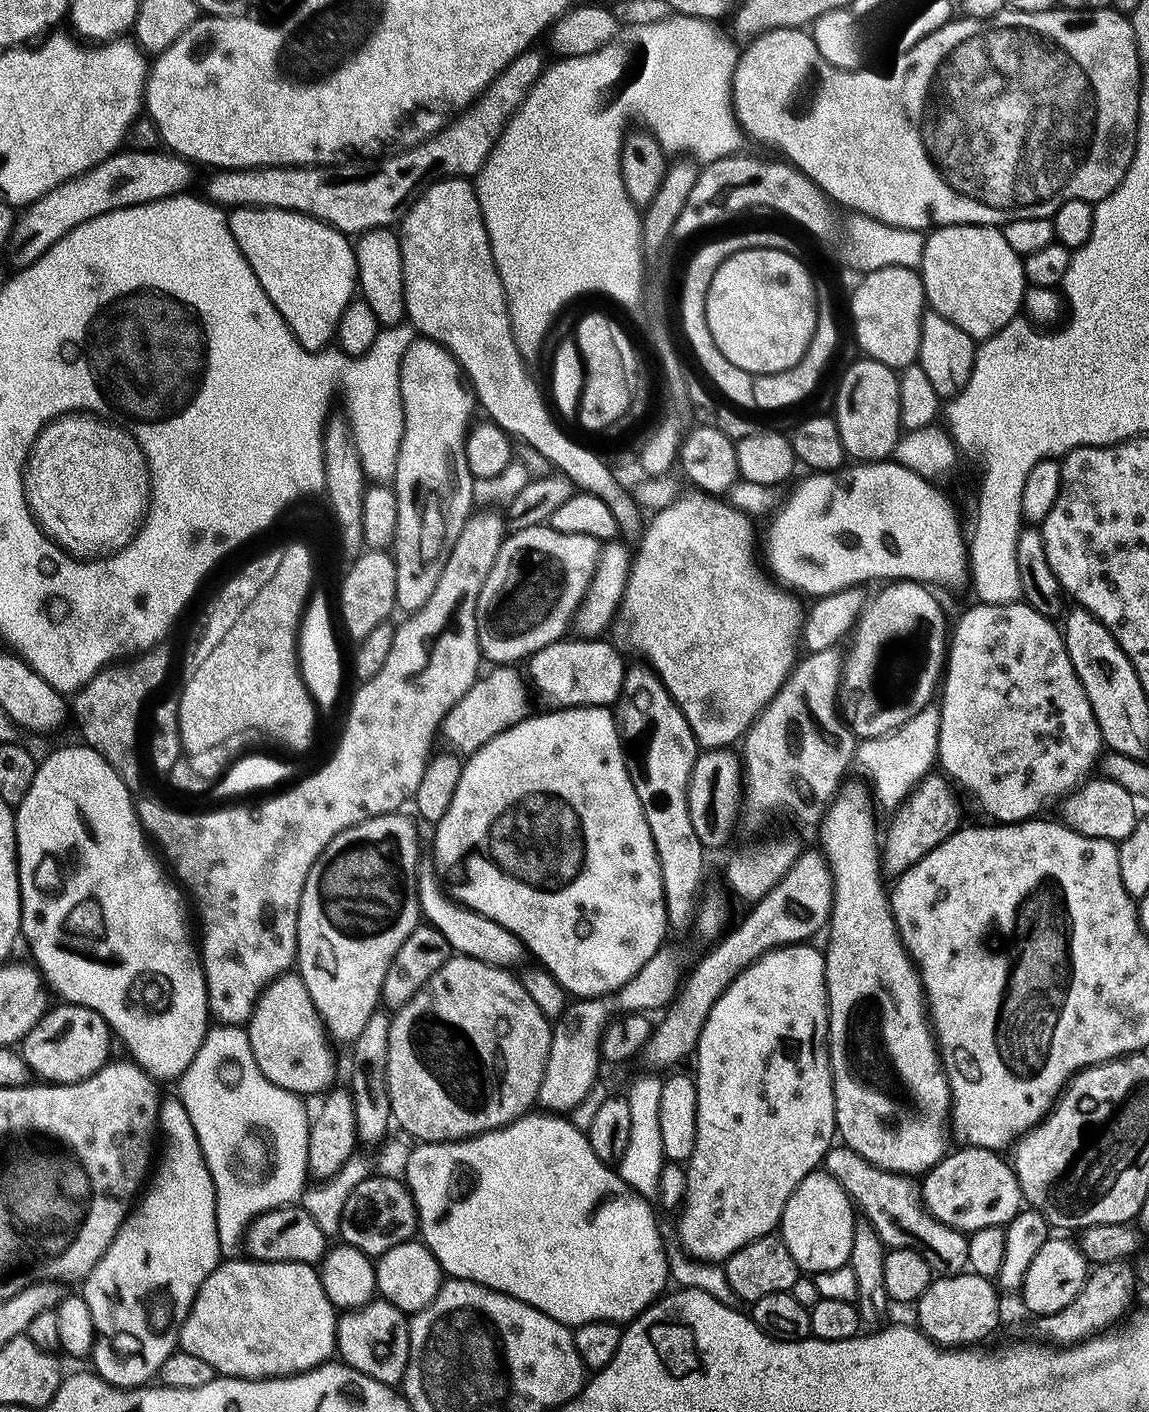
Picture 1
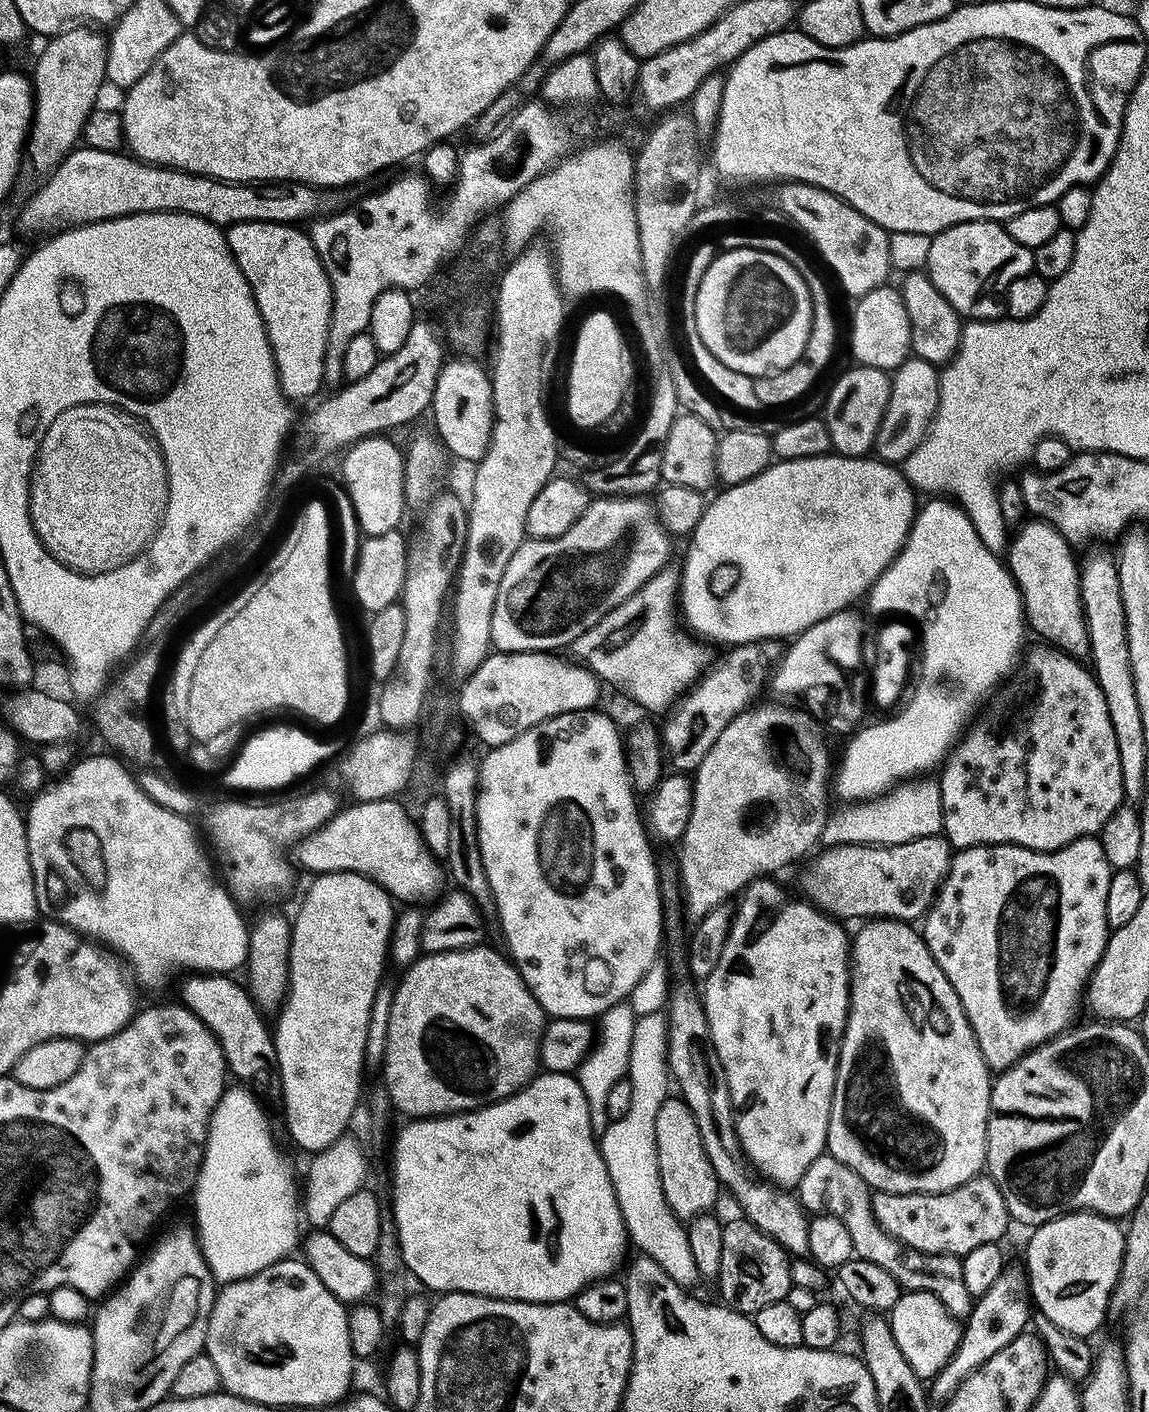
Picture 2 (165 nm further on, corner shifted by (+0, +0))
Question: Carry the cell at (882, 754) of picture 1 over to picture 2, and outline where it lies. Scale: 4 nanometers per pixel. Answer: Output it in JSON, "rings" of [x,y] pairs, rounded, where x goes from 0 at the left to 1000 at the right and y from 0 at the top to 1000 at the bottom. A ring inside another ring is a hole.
{"rings":[[[791,551],[768,564],[739,569],[732,575],[725,574],[717,583],[716,594],[725,598],[784,598],[814,592],[822,586],[818,557],[811,551]]]}

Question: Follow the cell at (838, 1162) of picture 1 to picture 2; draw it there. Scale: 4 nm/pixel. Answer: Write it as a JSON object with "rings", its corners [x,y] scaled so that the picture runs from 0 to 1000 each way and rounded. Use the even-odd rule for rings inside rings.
{"rings":[[[710,824],[701,826],[701,829],[697,831],[696,836],[693,838],[691,842],[692,846],[695,848],[696,853],[700,855],[701,859],[714,860],[718,858],[720,859],[720,860],[729,863],[733,865],[733,868],[736,868],[736,872],[740,874],[742,886],[746,890],[748,890],[748,892],[753,892],[754,894],[761,894],[764,897],[768,897],[768,899],[771,899],[775,902],[778,902],[778,905],[783,909],[784,913],[789,914],[791,915],[805,914],[808,916],[813,916],[814,919],[816,919],[816,921],[820,922],[820,925],[822,925],[829,932],[833,933],[842,933],[842,932],[846,929],[848,919],[844,916],[844,914],[841,914],[841,904],[839,904],[839,903],[837,902],[837,897],[839,896],[838,892],[836,892],[836,890],[835,890],[824,890],[823,888],[806,888],[805,887],[800,887],[799,885],[795,885],[795,884],[789,884],[785,879],[780,878],[776,875],[773,875],[773,873],[770,873],[763,865],[762,861],[759,858],[759,847],[757,846],[756,840],[752,836],[752,835],[748,834],[748,831],[746,831],[743,829],[740,829],[739,827],[735,827],[734,826],[723,826],[724,827],[714,826],[715,826],[711,826]]]}

